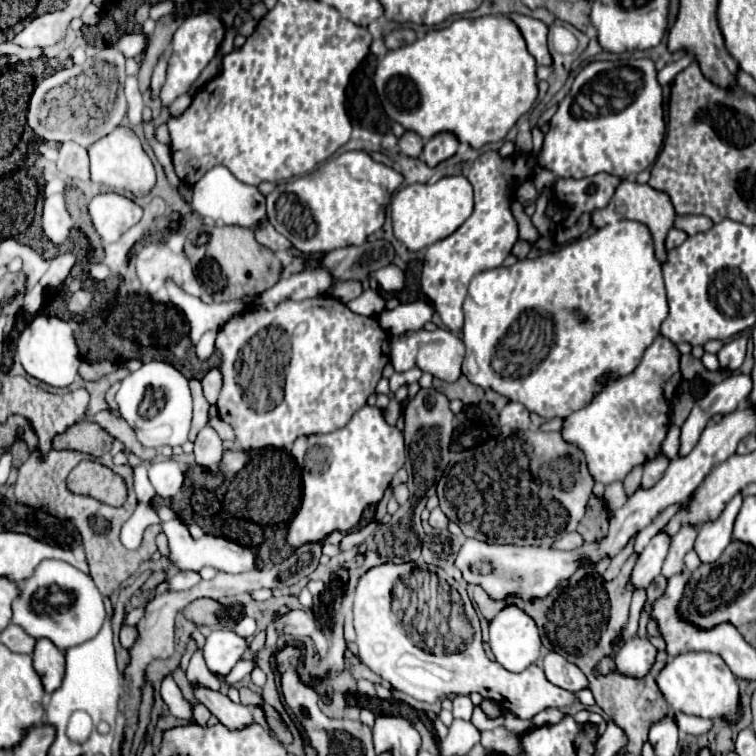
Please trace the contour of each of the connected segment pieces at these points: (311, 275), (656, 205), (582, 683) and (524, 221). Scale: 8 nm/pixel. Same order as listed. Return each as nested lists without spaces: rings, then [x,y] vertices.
[[[315,269],[315,271],[303,271],[291,277],[281,277],[271,289],[259,293],[259,297],[253,301],[253,307],[263,307],[263,309],[273,309],[275,305],[279,305],[285,299],[295,299],[295,301],[303,301],[303,299],[313,299],[323,295],[329,285],[331,285],[333,277],[329,273],[325,273],[323,269]]]
[[[625,179],[625,181],[617,187],[617,195],[613,195],[613,199],[609,201],[609,205],[603,207],[603,209],[597,209],[597,211],[593,213],[591,223],[593,223],[593,227],[599,229],[599,227],[607,225],[607,223],[613,221],[613,219],[615,219],[615,221],[617,221],[617,219],[633,219],[633,221],[639,221],[639,223],[647,225],[649,231],[651,231],[651,235],[653,235],[653,241],[655,241],[655,255],[657,255],[657,259],[659,259],[661,263],[667,261],[667,253],[665,253],[663,243],[665,243],[667,231],[673,227],[675,209],[673,209],[673,205],[671,205],[669,197],[665,197],[665,193],[655,191],[655,189],[649,187],[649,185],[641,185],[641,183],[637,183],[637,181],[627,181],[627,179]]]
[[[551,651],[543,659],[543,671],[545,671],[545,677],[553,685],[557,685],[561,689],[567,689],[571,693],[577,693],[581,689],[589,689],[589,681],[581,673],[581,669],[577,669],[577,665],[565,661],[565,657],[561,657],[559,653]]]
[[[515,201],[511,209],[513,209],[513,215],[515,215],[517,223],[519,223],[519,239],[525,239],[525,241],[529,241],[530,244],[535,243],[535,241],[540,238],[539,231],[533,227],[533,223],[531,223],[531,219],[527,217],[527,213],[523,211],[521,203]]]

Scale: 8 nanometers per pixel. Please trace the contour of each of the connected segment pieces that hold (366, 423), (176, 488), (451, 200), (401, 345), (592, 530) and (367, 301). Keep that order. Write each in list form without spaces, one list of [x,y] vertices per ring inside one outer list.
[[[365,405],[351,417],[347,427],[343,429],[337,429],[327,435],[299,437],[293,445],[293,457],[301,467],[303,495],[295,517],[287,525],[287,545],[297,549],[305,543],[323,541],[333,531],[341,531],[341,533],[351,531],[359,523],[365,507],[377,505],[381,501],[393,475],[405,465],[405,443],[403,443],[403,433],[397,427],[389,425],[377,407]]]
[[[173,459],[155,461],[149,465],[149,481],[153,483],[159,497],[171,499],[181,491],[181,485],[183,485],[181,465]]]
[[[463,175],[441,179],[437,183],[413,183],[395,193],[391,201],[393,235],[409,251],[419,251],[435,241],[455,233],[473,213],[473,187]]]
[[[435,329],[435,331],[405,331],[391,339],[391,365],[395,371],[403,373],[413,367],[419,367],[425,373],[431,373],[437,379],[443,381],[457,381],[461,375],[461,361],[465,355],[465,345],[461,345],[461,339],[455,337],[449,329]]]
[[[591,497],[589,509],[579,523],[579,533],[585,541],[599,541],[607,533],[607,507],[599,497]]]
[[[375,289],[363,291],[357,299],[347,301],[345,305],[347,305],[353,313],[359,313],[359,315],[365,315],[365,317],[375,317],[375,315],[379,315],[379,313],[385,309],[385,301],[383,301],[383,297],[379,295],[379,291],[375,291]]]

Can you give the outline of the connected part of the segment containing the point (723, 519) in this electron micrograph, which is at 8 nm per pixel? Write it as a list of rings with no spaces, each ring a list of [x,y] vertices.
[[[741,495],[733,497],[733,501],[729,501],[729,505],[725,507],[725,513],[721,513],[721,517],[713,521],[713,525],[703,525],[697,531],[695,551],[703,563],[717,561],[725,551],[725,547],[731,543],[731,531],[733,531],[733,523],[739,513],[741,501],[743,501]]]

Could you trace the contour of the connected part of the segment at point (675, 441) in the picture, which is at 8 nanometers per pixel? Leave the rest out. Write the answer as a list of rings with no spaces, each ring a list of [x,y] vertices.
[[[671,427],[667,439],[663,441],[663,455],[673,459],[677,457],[677,449],[679,449],[679,427]]]

